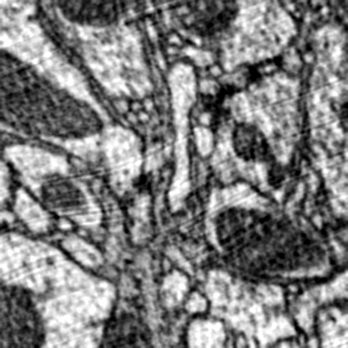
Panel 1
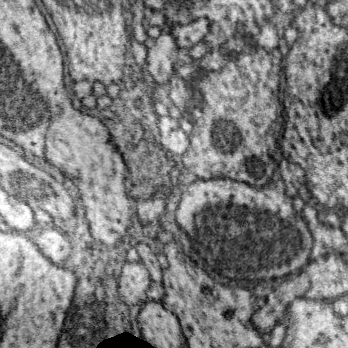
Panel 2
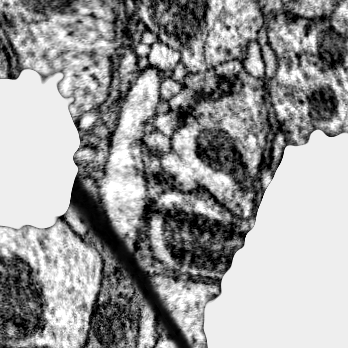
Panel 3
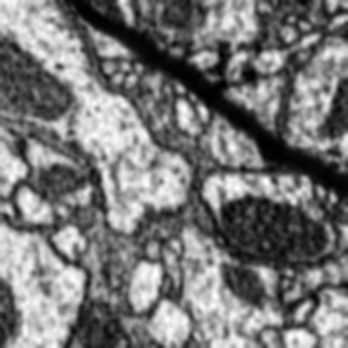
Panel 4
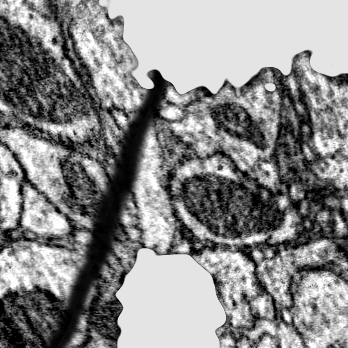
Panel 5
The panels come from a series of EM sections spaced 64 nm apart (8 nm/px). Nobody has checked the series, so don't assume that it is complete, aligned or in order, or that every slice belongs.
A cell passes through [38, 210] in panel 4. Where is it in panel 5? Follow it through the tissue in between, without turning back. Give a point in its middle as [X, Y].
[39, 217]

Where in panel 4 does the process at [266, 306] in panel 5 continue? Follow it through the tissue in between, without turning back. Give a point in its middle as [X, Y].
[269, 336]

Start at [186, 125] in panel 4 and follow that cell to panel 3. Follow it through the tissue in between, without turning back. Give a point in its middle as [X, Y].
[158, 144]

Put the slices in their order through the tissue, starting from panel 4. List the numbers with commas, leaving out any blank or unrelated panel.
4, 2, 1, 3, 5

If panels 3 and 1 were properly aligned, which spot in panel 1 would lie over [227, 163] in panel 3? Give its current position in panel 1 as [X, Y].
[259, 156]

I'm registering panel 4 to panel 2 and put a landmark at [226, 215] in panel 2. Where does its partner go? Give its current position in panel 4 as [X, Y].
[245, 206]

